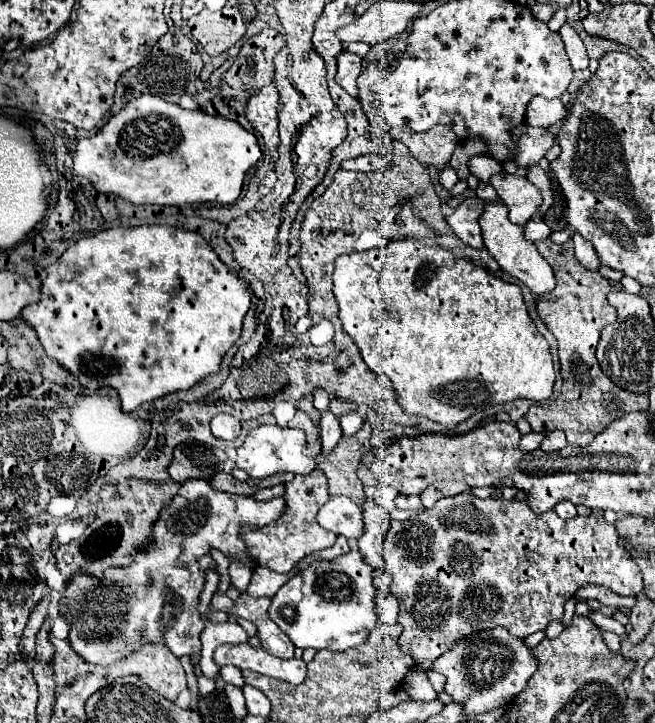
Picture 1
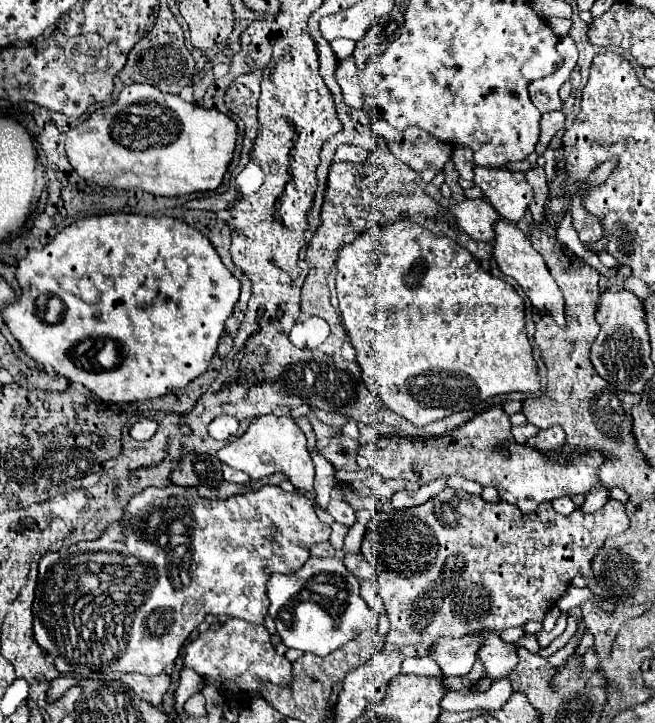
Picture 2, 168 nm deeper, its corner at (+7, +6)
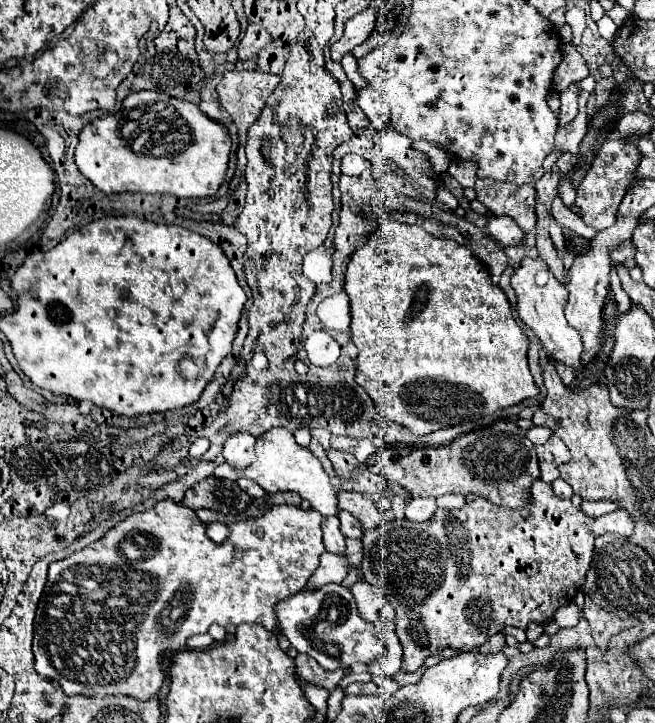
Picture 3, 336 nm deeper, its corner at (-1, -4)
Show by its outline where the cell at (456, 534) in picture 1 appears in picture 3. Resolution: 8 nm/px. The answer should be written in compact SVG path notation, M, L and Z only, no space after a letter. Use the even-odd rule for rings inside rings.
M538 478L530 488L531 499L526 506L522 508L504 508L504 506L494 506L490 502L484 502L482 498L472 500L470 504L464 504L464 508L460 510L436 510L436 514L426 520L426 522L410 522L410 520L396 520L390 522L386 526L382 526L382 532L374 532L374 530L366 530L362 536L364 542L364 556L362 556L362 564L360 564L360 572L364 574L366 582L374 582L376 586L380 586L384 590L384 596L388 598L388 602L394 606L396 610L396 634L400 638L400 644L404 648L404 658L402 658L402 672L414 672L422 666L424 658L428 658L430 654L438 654L444 648L454 648L458 652L466 652L466 650L474 650L480 644L486 642L486 638L502 632L504 626L516 626L526 630L526 626L530 622L538 622L538 624L548 624L554 618L554 612L560 606L566 606L572 602L572 596L576 596L576 592L582 588L584 584L584 576L590 568L592 562L592 548L594 548L594 538L602 532L618 532L622 536L632 536L634 532L634 522L628 516L626 510L614 510L610 514L604 514L600 518L588 518L578 506L572 504L572 500L562 500L556 498L556 494L552 492L552 486L546 484L542 478Z

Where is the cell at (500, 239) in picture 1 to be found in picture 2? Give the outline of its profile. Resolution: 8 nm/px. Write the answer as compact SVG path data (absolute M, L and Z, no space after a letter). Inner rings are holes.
M504 218L496 220L494 232L496 232L496 236L494 236L494 246L492 246L492 256L494 256L500 272L506 276L512 276L520 284L520 288L526 292L526 296L530 298L532 306L538 308L538 312L550 312L552 318L556 320L556 324L564 326L566 320L564 320L562 292L560 292L558 284L552 280L552 274L548 272L544 258L532 248L528 236L516 224L512 224Z

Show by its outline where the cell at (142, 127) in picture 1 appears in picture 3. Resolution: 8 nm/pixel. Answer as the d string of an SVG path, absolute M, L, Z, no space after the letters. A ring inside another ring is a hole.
M142 90L124 98L120 112L108 114L80 130L76 146L78 170L102 192L144 192L144 194L174 194L178 198L208 198L214 196L224 182L230 156L228 130L208 118L196 104L170 98L162 92Z

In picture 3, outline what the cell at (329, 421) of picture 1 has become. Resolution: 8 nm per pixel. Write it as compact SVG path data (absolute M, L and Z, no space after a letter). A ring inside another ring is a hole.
M328 516L326 520L324 520L324 524L322 524L322 530L324 530L324 546L326 546L326 550L328 552L332 552L332 554L338 554L338 556L346 556L344 554L344 550L346 550L346 546L344 546L344 536L340 534L340 522L338 522L338 518L336 516Z

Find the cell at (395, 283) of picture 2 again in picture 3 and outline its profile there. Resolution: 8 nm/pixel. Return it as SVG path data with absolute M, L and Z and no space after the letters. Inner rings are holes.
M388 222L382 228L378 228L362 248L358 248L346 268L346 284L344 290L350 298L350 310L352 310L352 342L356 344L356 348L360 350L358 358L356 358L356 376L354 380L360 382L360 386L370 394L370 398L376 404L376 410L396 422L406 426L412 434L416 436L424 436L430 432L436 432L440 428L450 428L462 422L470 422L482 416L488 416L500 408L506 406L514 406L526 398L534 398L538 394L538 388L534 386L534 378L530 374L528 368L528 338L522 332L522 328L518 326L518 322L512 316L512 308L508 298L504 296L504 292L490 280L490 272L488 268L472 254L472 250L468 246L462 246L454 240L446 240L446 238L438 238L428 234L424 228L420 226L408 226L408 224L400 224L400 222Z

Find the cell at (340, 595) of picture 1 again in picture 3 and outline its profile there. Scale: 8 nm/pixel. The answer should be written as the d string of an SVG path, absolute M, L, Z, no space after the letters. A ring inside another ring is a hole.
M326 584L320 590L302 590L276 608L284 636L298 652L310 654L324 670L352 668L352 664L374 664L386 656L386 644L376 624L360 618L348 588Z

